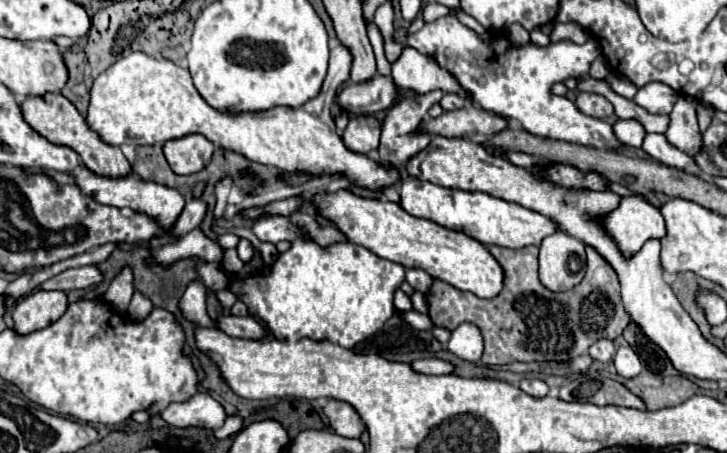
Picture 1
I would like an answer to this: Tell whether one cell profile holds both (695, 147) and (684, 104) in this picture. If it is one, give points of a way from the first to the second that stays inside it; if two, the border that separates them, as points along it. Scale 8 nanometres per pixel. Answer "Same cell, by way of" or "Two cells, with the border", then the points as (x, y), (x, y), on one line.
Same cell, by way of (691, 142), (679, 118)

